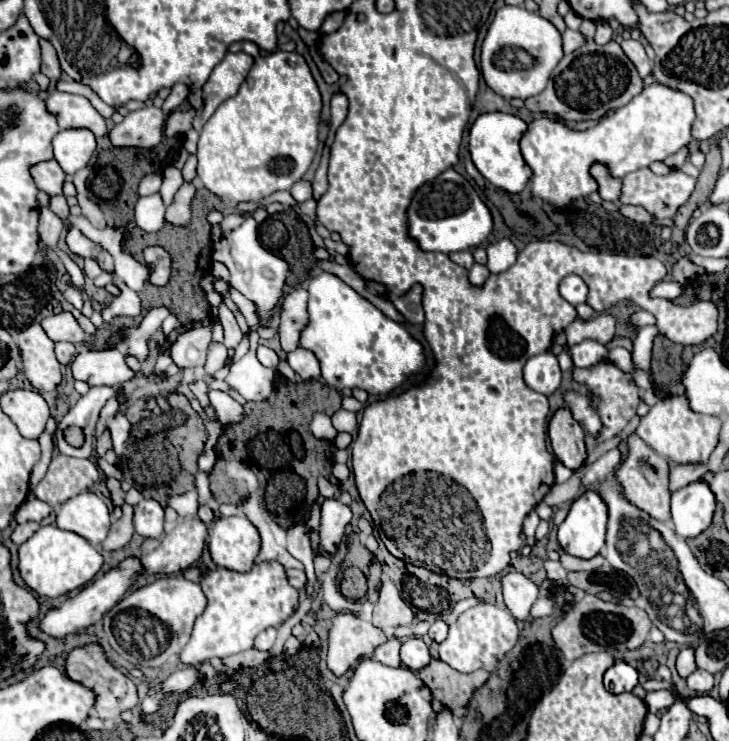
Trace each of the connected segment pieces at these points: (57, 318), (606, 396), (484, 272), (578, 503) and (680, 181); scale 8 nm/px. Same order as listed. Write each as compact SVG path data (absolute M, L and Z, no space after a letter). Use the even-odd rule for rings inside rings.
M60 312L60 314L44 318L42 328L48 334L48 338L54 342L66 340L72 344L80 344L80 342L84 342L84 336L86 336L70 312Z
M600 360L598 364L594 364L590 368L574 368L572 370L572 378L578 384L584 384L594 396L600 398L600 402L594 408L596 408L600 420L602 420L602 430L596 436L586 432L586 438L584 438L586 446L600 444L602 440L606 440L606 434L622 432L624 426L630 422L630 418L636 414L636 408L638 408L638 402L640 402L640 388L634 384L632 376L628 372L622 372L614 362Z
M474 264L472 268L470 268L470 282L474 284L474 286L482 286L484 282L486 282L486 278L488 278L488 268L486 266L482 266L482 264Z
M586 490L578 496L566 520L558 526L558 540L562 548L578 558L594 558L600 554L606 536L608 506L596 490Z
M644 168L642 172L636 170L636 172L624 176L620 202L642 206L658 220L672 218L676 214L676 210L686 202L686 176L668 176L662 180L662 184L658 184L658 176L656 176L656 188L654 188L654 174L648 168Z

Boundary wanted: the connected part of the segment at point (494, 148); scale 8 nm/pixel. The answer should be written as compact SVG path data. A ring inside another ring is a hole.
M502 112L480 114L476 118L476 122L472 124L472 130L470 130L472 162L476 164L480 174L494 188L516 194L516 192L522 192L528 186L528 182L532 178L532 170L520 154L520 138L526 130L528 130L528 126L526 126L524 120L520 120L518 116L512 116L512 114L502 114Z

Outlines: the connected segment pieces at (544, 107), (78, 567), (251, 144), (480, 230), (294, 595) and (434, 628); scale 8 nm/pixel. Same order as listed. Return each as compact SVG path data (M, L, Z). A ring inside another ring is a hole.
M582 20L580 34L584 36L584 44L560 60L542 94L526 100L526 108L530 112L554 114L564 122L602 120L608 114L608 110L618 110L626 106L636 94L640 94L644 82L638 76L634 64L628 60L628 56L624 54L624 50L616 40L598 46L592 38L594 28L596 24L592 20ZM628 64L630 64L630 74L628 74Z
M42 526L30 540L26 540L18 550L18 570L24 582L38 594L48 598L64 596L76 588L82 588L90 582L96 572L102 568L102 554L82 536L74 532L60 530L58 526Z
M272 52L256 58L248 78L238 94L218 106L218 110L204 124L198 140L198 176L204 186L224 202L260 202L276 190L290 190L312 164L318 148L318 124L322 112L322 98L312 78L308 62L298 52Z
M448 168L436 180L424 184L416 192L408 208L408 224L410 236L418 240L420 248L450 254L480 246L492 232L492 214L474 190L474 186L454 168Z
M262 562L262 564L256 564L252 568L252 572L246 572L246 574L232 572L232 570L226 570L226 568L208 570L206 576L204 576L204 580L200 582L200 586L202 586L206 598L208 598L208 608L196 620L192 638L190 638L188 646L180 652L180 662L194 664L194 666L196 664L202 664L202 662L208 662L214 656L224 658L224 656L232 656L232 654L238 654L238 652L244 652L244 650L252 648L254 646L254 638L262 630L266 630L268 626L278 628L284 620L288 620L294 614L296 604L298 604L298 590L288 584L286 570L278 562Z
M436 620L436 622L430 626L430 632L428 632L428 636L430 636L432 640L436 640L436 642L442 642L442 640L446 638L446 634L448 634L448 626L446 626L446 622L442 622L442 620Z

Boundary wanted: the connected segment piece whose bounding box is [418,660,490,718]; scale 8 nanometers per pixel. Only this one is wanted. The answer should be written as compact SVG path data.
M430 660L428 666L418 670L418 676L432 690L434 710L448 706L456 718L462 718L470 696L488 680L490 674L484 670L462 674L442 660Z

